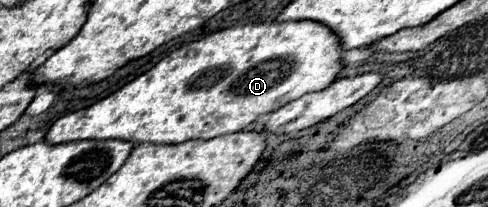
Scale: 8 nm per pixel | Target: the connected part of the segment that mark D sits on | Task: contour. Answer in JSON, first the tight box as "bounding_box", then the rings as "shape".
{"bounding_box":[46,22,344,144],"shape":[[[320,22],[236,24],[184,44],[108,98],[58,118],[46,134],[46,142],[122,138],[134,144],[180,144],[192,138],[210,140],[240,132],[258,116],[336,82],[344,70],[342,52],[340,38]]]}

